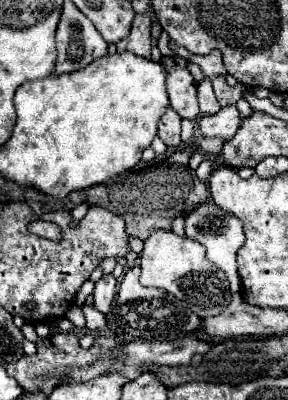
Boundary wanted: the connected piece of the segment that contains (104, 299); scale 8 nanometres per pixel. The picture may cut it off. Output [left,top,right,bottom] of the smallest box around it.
[94,274,118,312]

